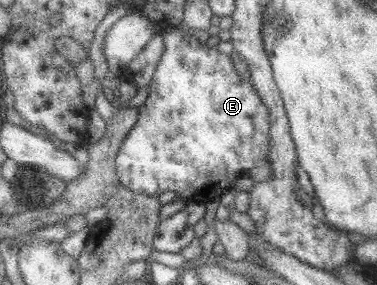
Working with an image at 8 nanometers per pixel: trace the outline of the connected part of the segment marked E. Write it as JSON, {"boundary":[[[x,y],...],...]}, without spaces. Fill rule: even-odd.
{"boundary":[[[161,27],[159,32],[162,39],[162,52],[159,61],[153,70],[152,78],[148,85],[148,95],[145,101],[137,108],[137,119],[131,131],[120,141],[119,150],[114,160],[115,175],[120,185],[133,191],[135,194],[151,195],[158,197],[163,191],[173,191],[174,195],[186,202],[204,203],[218,198],[223,189],[232,186],[233,182],[242,174],[248,173],[250,169],[263,168],[267,165],[267,154],[269,150],[269,121],[267,119],[267,109],[255,95],[252,85],[239,77],[233,61],[229,55],[218,52],[214,46],[206,43],[199,43],[196,37],[189,34],[185,28]]]}

